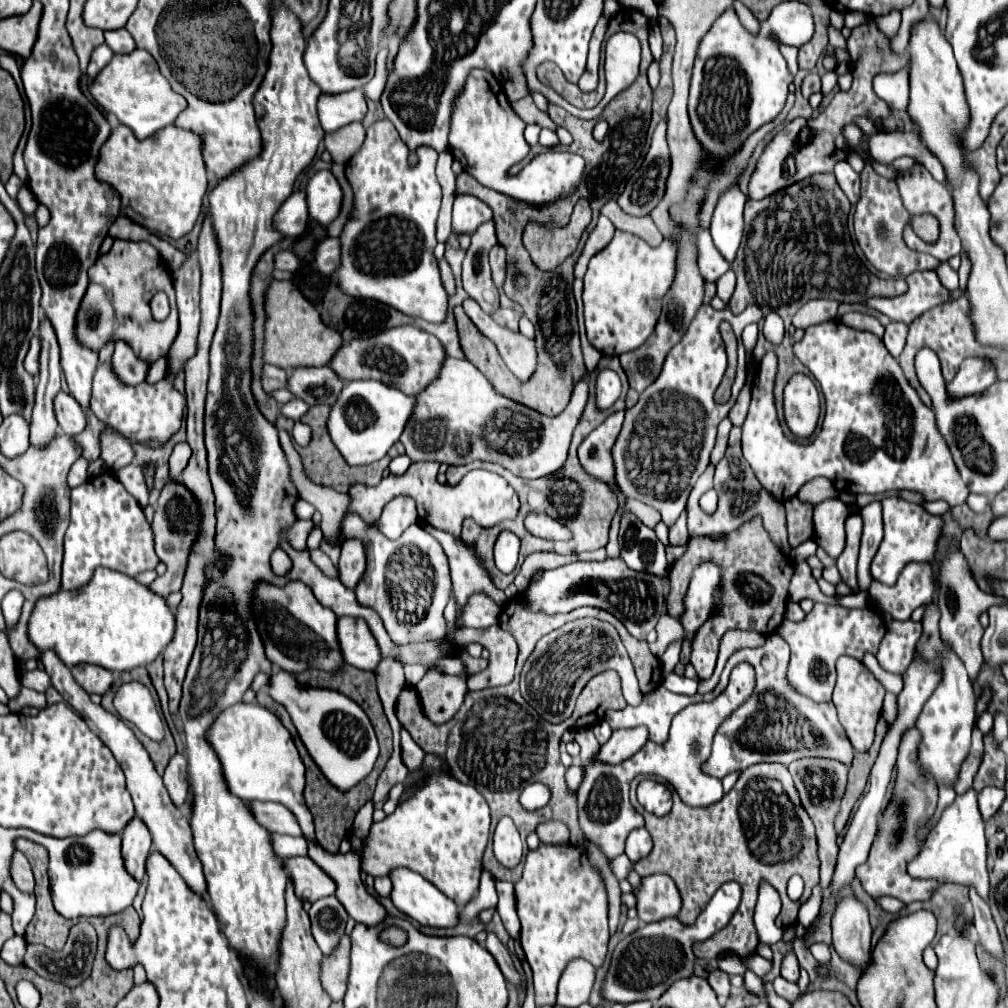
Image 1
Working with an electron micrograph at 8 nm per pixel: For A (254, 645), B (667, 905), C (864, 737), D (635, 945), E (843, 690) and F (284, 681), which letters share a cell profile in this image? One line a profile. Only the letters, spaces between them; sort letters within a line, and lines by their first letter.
A
B
C E
D
F

